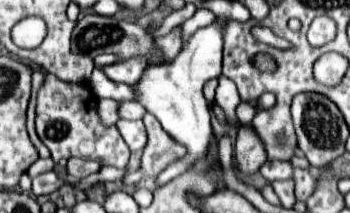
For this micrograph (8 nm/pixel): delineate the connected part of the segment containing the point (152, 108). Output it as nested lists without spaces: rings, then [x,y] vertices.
[[[223,18],[215,20],[211,26],[197,30],[187,44],[183,44],[181,54],[175,58],[171,64],[159,64],[159,66],[149,66],[141,74],[141,78],[133,84],[135,100],[143,104],[159,122],[165,126],[165,130],[187,148],[187,156],[173,162],[167,170],[163,170],[157,176],[157,184],[163,186],[169,180],[177,178],[181,172],[193,166],[195,160],[203,158],[209,150],[209,140],[213,134],[211,128],[211,114],[209,114],[209,104],[203,98],[203,84],[209,78],[221,76],[221,28],[223,28]]]

